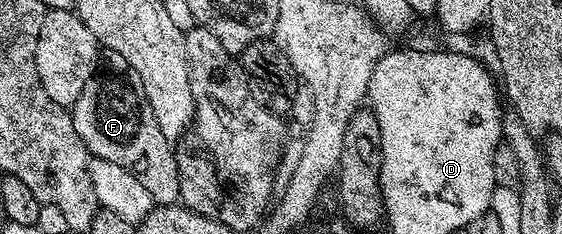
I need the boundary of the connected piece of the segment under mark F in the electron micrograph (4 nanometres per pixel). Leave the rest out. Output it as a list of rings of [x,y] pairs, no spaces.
[[[109,53],[106,58],[103,68],[71,106],[75,131],[79,131],[79,139],[83,139],[94,158],[127,167],[127,171],[151,191],[158,206],[178,204],[182,179],[178,154],[173,154],[174,146],[167,135],[159,131],[159,123],[155,123],[155,111],[151,111],[151,103],[147,103],[139,75],[135,75],[127,59],[117,53]]]

